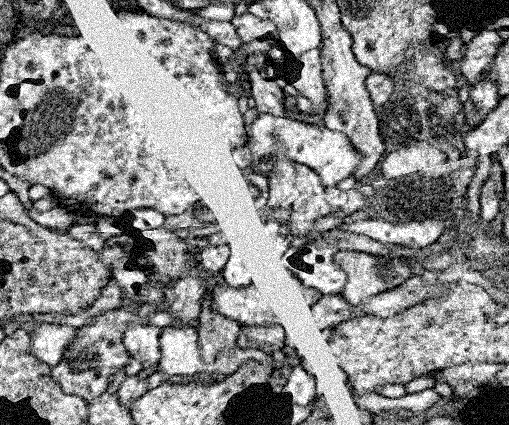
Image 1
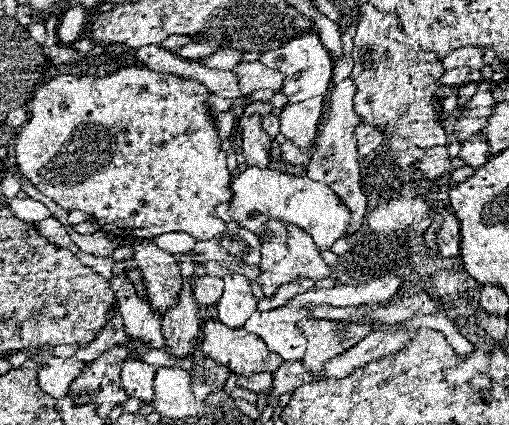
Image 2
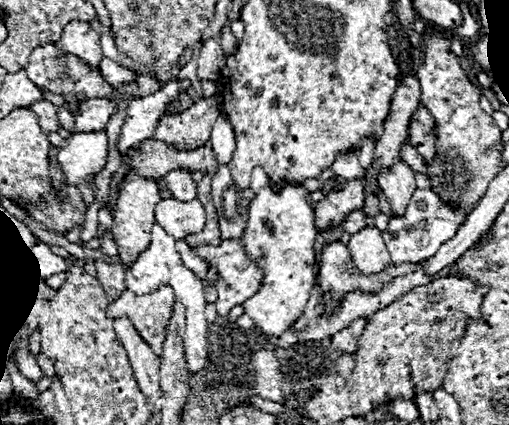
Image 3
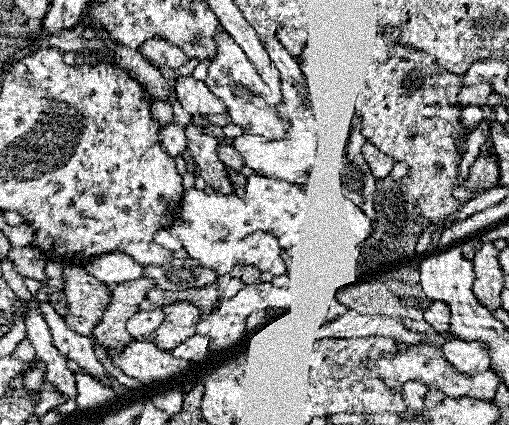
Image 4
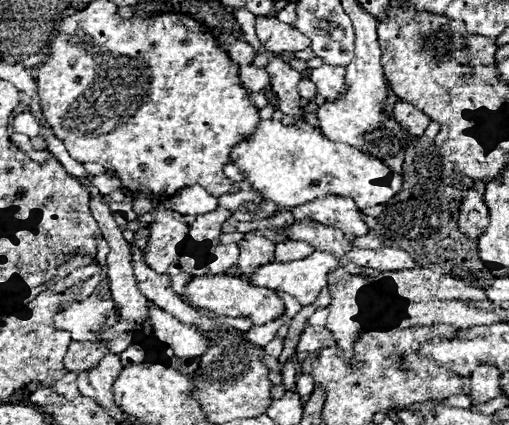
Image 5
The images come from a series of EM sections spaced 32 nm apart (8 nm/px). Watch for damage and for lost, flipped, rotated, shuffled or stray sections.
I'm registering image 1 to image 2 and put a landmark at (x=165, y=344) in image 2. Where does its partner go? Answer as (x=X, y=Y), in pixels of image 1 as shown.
(x=169, y=307)

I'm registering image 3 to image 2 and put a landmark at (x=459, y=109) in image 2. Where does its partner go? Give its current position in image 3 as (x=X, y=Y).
(x=391, y=418)

